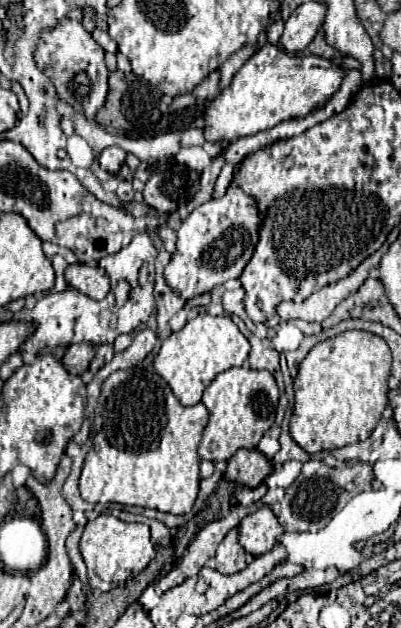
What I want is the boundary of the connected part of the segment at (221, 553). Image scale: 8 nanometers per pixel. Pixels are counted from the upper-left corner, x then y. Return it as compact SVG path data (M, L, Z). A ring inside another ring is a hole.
M231 529L225 539L219 543L217 553L215 553L215 561L217 561L217 571L231 575L231 573L239 573L245 569L245 549L239 545L237 541L237 529Z

